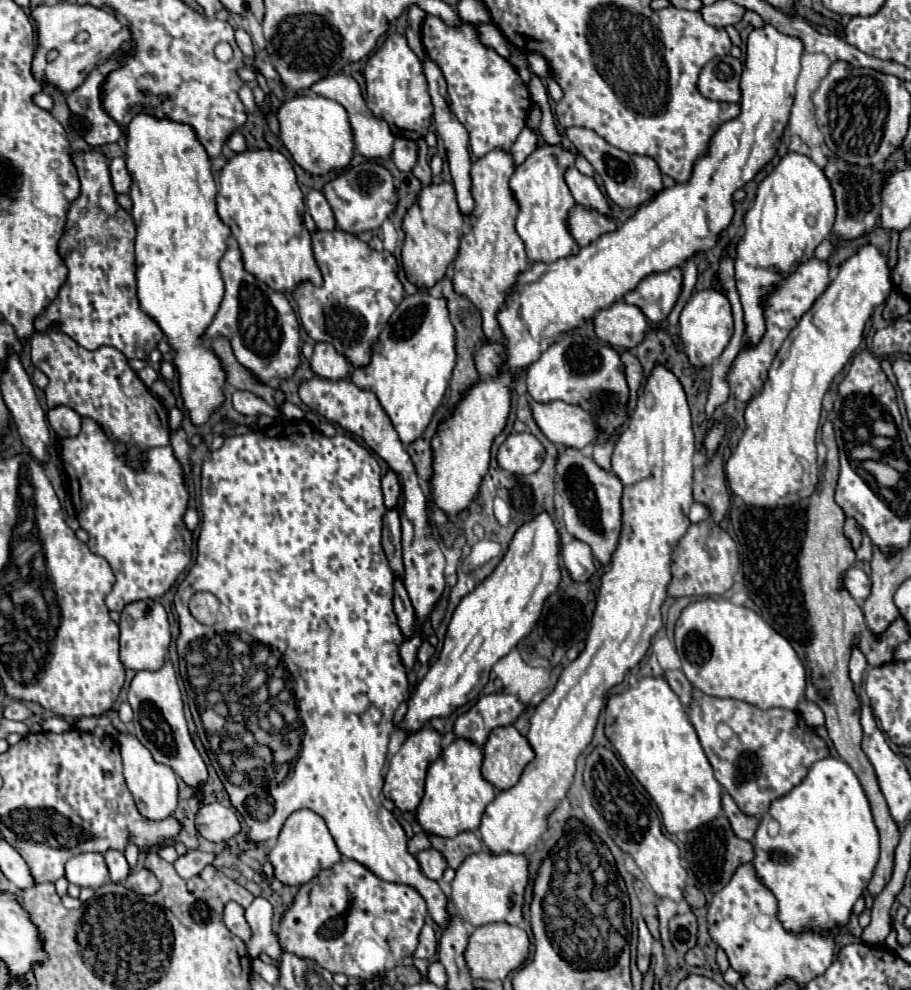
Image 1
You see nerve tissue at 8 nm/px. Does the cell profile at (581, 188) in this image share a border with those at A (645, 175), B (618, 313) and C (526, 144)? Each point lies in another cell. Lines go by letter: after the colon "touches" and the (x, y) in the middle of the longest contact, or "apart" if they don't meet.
A: touches (606, 195)
B: apart
C: apart

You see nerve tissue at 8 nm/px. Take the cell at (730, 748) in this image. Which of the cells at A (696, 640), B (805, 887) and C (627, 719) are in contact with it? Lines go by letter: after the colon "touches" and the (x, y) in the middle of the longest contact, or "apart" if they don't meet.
A: touches (742, 700)
B: touches (794, 786)
C: touches (703, 750)

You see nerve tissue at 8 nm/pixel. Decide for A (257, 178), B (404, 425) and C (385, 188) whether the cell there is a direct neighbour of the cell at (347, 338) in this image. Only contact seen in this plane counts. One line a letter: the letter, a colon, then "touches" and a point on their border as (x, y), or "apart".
A: touches (317, 268)
B: touches (378, 336)
C: touches (346, 232)

